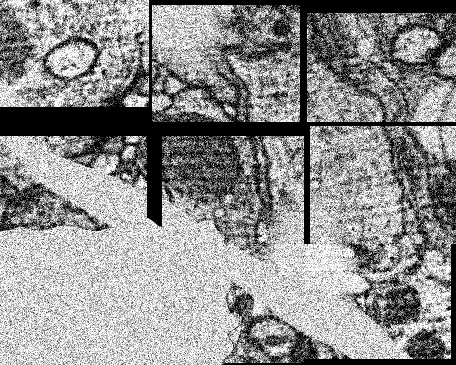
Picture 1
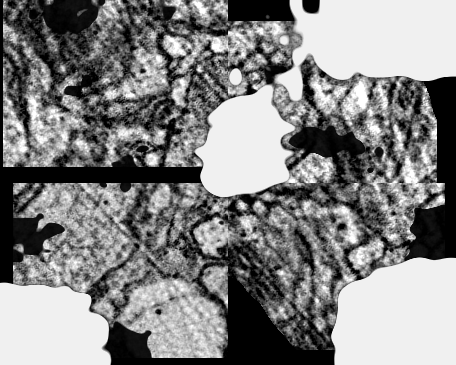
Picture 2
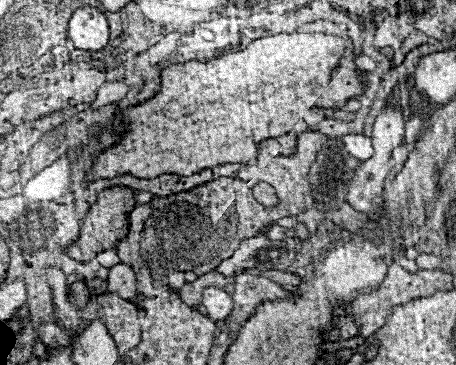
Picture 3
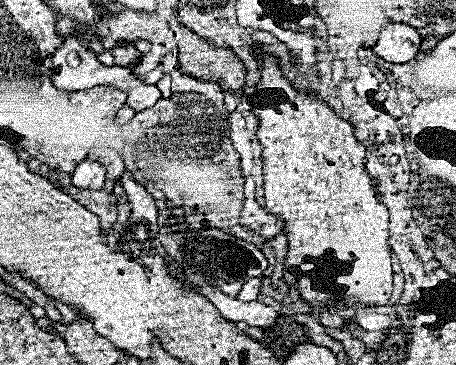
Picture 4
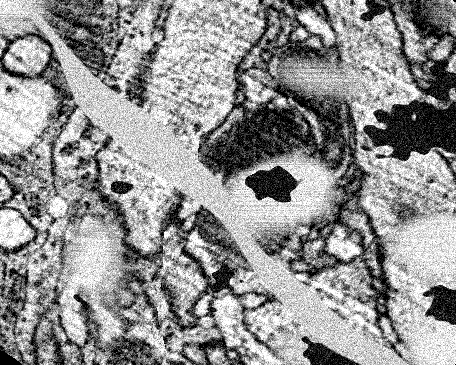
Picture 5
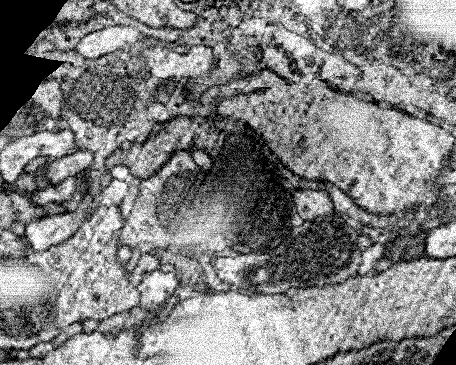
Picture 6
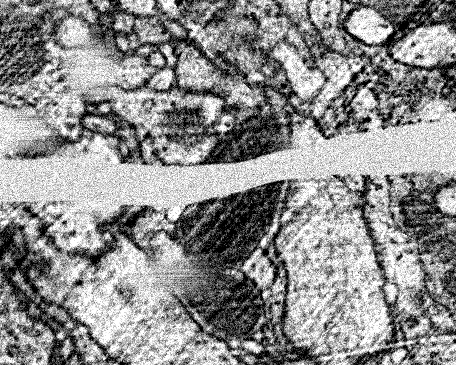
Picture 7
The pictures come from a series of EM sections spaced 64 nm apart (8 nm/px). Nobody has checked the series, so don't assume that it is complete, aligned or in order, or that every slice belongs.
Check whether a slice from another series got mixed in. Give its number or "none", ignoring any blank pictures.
none

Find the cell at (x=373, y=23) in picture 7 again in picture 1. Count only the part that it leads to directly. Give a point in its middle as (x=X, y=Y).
(x=415, y=46)

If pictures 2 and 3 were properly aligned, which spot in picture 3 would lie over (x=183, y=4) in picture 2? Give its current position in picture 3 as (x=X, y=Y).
(x=181, y=329)

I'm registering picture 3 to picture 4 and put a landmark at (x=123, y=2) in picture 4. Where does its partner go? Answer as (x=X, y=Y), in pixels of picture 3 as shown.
(x=24, y=303)

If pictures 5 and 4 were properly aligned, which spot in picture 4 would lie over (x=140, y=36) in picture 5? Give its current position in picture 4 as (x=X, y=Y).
(x=399, y=240)

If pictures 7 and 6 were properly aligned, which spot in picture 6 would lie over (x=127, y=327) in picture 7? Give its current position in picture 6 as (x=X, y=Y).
(x=280, y=344)

